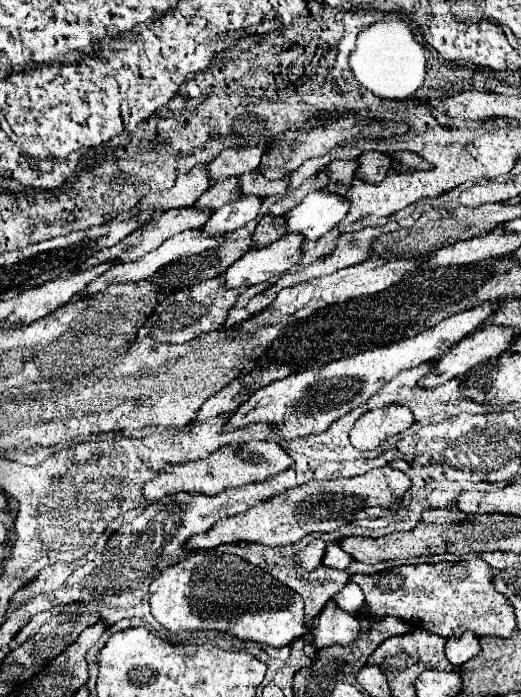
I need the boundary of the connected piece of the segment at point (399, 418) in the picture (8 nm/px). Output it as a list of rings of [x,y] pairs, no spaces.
[[[389,405],[373,409],[357,419],[351,429],[351,443],[357,449],[375,449],[389,435],[397,435],[413,425],[413,413],[405,405]]]

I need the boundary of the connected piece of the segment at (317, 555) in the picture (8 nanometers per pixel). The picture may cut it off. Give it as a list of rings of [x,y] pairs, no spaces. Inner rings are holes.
[[[313,539],[307,547],[303,547],[301,551],[295,551],[295,561],[297,565],[301,565],[307,571],[313,571],[321,565],[321,559],[325,555],[325,541],[323,539]]]

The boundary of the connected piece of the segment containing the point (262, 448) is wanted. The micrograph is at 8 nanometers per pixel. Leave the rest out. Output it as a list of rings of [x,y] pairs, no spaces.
[[[253,441],[253,443],[233,443],[217,449],[207,459],[187,461],[181,465],[165,465],[157,473],[157,477],[149,479],[143,485],[143,497],[147,499],[161,499],[171,493],[203,493],[203,495],[217,495],[227,487],[241,487],[257,481],[265,481],[267,477],[285,471],[291,467],[293,459],[273,441]]]

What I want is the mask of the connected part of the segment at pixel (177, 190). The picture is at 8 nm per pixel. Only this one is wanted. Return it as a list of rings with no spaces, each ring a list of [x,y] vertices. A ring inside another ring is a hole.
[[[199,163],[193,167],[193,171],[185,175],[177,175],[175,185],[165,191],[147,193],[141,203],[137,205],[139,211],[145,209],[157,209],[157,213],[177,207],[191,207],[207,189],[209,189],[209,171],[207,165]]]

